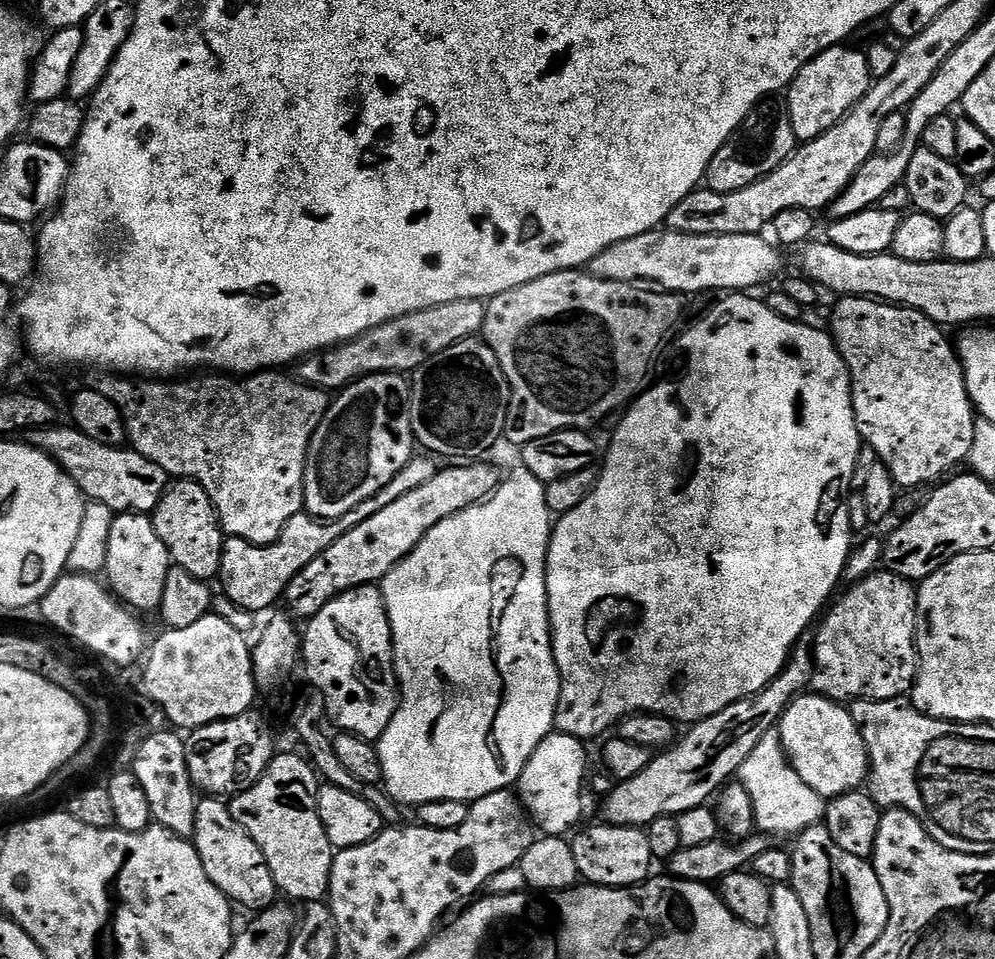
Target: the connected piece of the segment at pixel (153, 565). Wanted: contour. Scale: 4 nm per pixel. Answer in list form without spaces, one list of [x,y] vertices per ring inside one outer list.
[[[121,512],[113,519],[104,566],[106,577],[108,576],[108,580],[106,579],[107,587],[129,609],[137,610],[136,608],[141,608],[144,612],[150,611],[151,608],[152,611],[159,609],[162,602],[162,589],[166,586],[166,574],[170,567],[170,557],[162,538],[158,538],[158,530],[154,530],[151,515],[139,512]]]

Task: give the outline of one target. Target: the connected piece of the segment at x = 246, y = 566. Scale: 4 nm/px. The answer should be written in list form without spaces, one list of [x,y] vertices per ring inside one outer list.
[[[428,454],[413,455],[411,462],[402,470],[398,470],[398,474],[394,474],[394,478],[390,478],[390,482],[382,486],[382,490],[378,490],[374,498],[366,498],[366,502],[342,514],[342,518],[337,520],[319,521],[316,517],[307,514],[290,518],[290,522],[286,522],[282,534],[273,544],[251,544],[249,540],[243,540],[237,536],[227,537],[222,550],[218,577],[218,584],[224,587],[221,588],[223,595],[228,596],[230,602],[246,609],[247,612],[259,614],[266,611],[275,600],[279,601],[283,597],[284,591],[288,589],[288,583],[302,569],[310,566],[310,562],[314,562],[314,558],[318,558],[318,554],[322,554],[326,546],[334,546],[334,542],[338,542],[338,538],[342,538],[346,530],[354,530],[358,522],[366,522],[366,518],[371,518],[373,514],[378,514],[378,510],[390,506],[390,502],[402,498],[402,494],[410,494],[410,490],[422,486],[422,482],[430,482],[430,478],[434,478],[434,474],[438,471],[438,464],[435,462],[437,463]]]

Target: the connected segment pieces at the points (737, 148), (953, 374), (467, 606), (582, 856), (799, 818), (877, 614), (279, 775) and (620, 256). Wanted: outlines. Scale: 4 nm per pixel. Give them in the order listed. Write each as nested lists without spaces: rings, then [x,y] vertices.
[[[768,98],[753,108],[733,136],[714,154],[708,167],[706,184],[713,192],[733,192],[742,190],[754,182],[769,176],[778,166],[792,157],[798,141],[794,134],[794,122],[790,122],[790,110],[787,103],[780,98]]]
[[[846,296],[835,302],[830,335],[852,379],[852,405],[861,441],[871,446],[877,461],[890,470],[901,489],[931,485],[951,473],[955,464],[963,465],[974,442],[977,417],[967,394],[963,366],[953,341],[944,337],[945,329],[913,308],[886,304],[871,296]]]
[[[516,466],[512,473],[505,475],[501,479],[500,484],[495,492],[483,500],[480,504],[470,506],[466,510],[462,510],[458,514],[454,514],[450,518],[446,518],[442,522],[438,522],[438,526],[434,526],[434,530],[430,530],[426,534],[426,538],[422,538],[422,542],[418,542],[418,546],[409,556],[402,562],[398,562],[398,566],[394,566],[394,570],[390,570],[384,575],[382,581],[382,591],[384,594],[384,605],[388,611],[390,618],[390,626],[392,627],[392,658],[396,666],[396,679],[400,690],[400,702],[396,705],[396,713],[390,722],[390,726],[386,726],[386,730],[381,734],[378,747],[380,749],[380,761],[382,762],[382,774],[384,779],[382,787],[397,805],[412,804],[411,806],[419,806],[426,802],[438,802],[439,800],[463,800],[465,802],[475,802],[486,798],[486,794],[494,794],[495,792],[503,792],[511,789],[517,783],[519,776],[522,774],[523,767],[538,744],[544,738],[550,735],[556,728],[556,711],[558,710],[558,698],[560,697],[560,675],[558,674],[558,666],[554,662],[554,650],[552,649],[552,627],[550,626],[550,618],[548,617],[548,595],[546,594],[546,566],[548,565],[548,543],[552,540],[552,530],[554,527],[554,513],[548,509],[546,502],[546,494],[544,493],[546,485],[534,478],[534,474],[530,474],[530,470],[526,470],[522,466]]]
[[[597,822],[589,828],[583,828],[570,840],[581,881],[598,888],[635,888],[649,879],[654,861],[650,854],[648,833],[643,827]]]
[[[779,731],[767,732],[762,742],[758,742],[754,750],[750,750],[750,758],[746,758],[746,762],[742,762],[740,767],[738,783],[746,790],[746,794],[750,794],[756,828],[761,833],[781,832],[784,836],[795,838],[810,826],[823,821],[825,797],[810,790],[810,786],[806,786],[806,782],[798,778],[798,770],[794,770],[784,752]]]
[[[877,570],[870,576],[851,585],[847,589],[849,592],[827,609],[826,615],[819,621],[818,627],[814,632],[814,659],[816,661],[816,670],[812,674],[811,691],[818,696],[826,696],[830,700],[837,702],[851,702],[854,700],[898,700],[907,697],[911,693],[913,684],[916,683],[916,594],[917,589],[913,581],[903,580],[901,576],[895,576],[893,572],[887,570]]]
[[[276,754],[262,778],[245,792],[235,793],[230,800],[234,822],[258,842],[258,850],[262,850],[270,874],[274,874],[277,889],[292,900],[320,902],[328,895],[334,849],[330,838],[326,838],[316,805],[320,786],[318,773],[309,761]]]
[[[653,230],[614,242],[614,246],[599,252],[586,268],[591,275],[603,280],[623,284],[643,282],[677,294],[712,292],[715,288],[728,288],[724,290],[736,294],[766,283],[779,270],[781,249],[771,239],[764,238],[760,234],[686,234]]]

